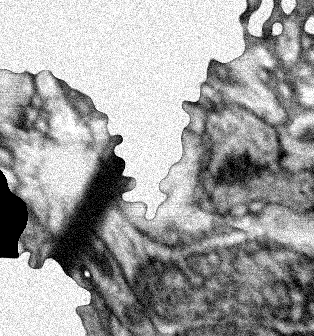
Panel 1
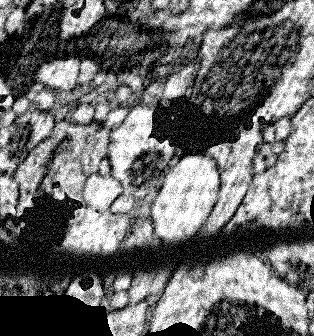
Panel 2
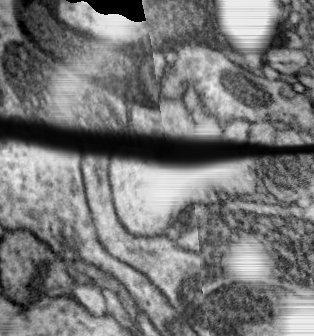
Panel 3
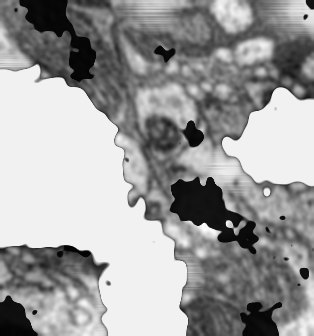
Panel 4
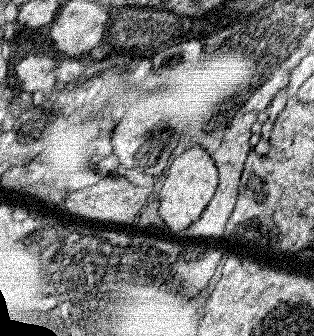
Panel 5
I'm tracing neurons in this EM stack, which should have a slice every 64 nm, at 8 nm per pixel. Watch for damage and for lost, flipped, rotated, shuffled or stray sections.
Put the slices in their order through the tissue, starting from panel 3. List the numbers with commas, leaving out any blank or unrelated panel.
3, 1, 5, 4, 2

